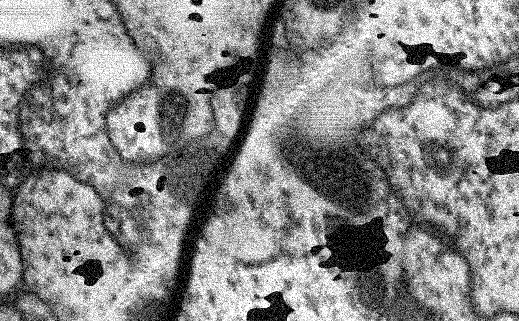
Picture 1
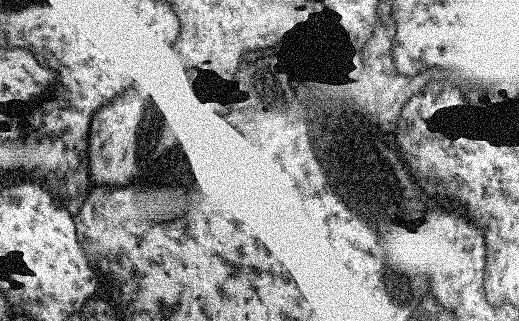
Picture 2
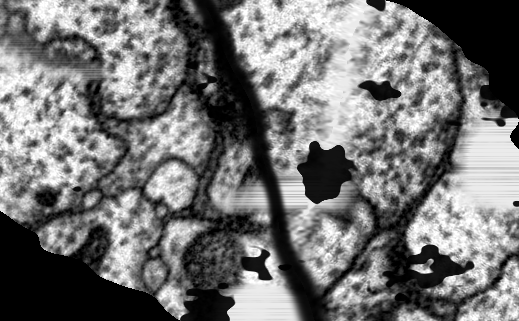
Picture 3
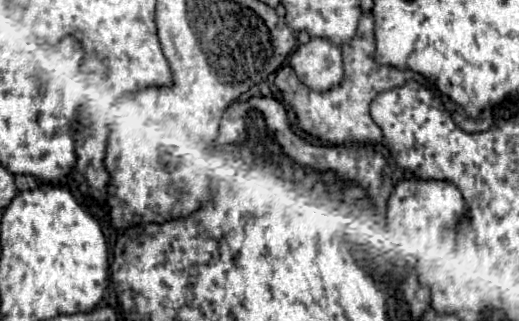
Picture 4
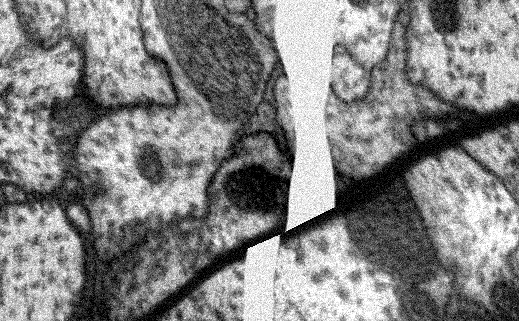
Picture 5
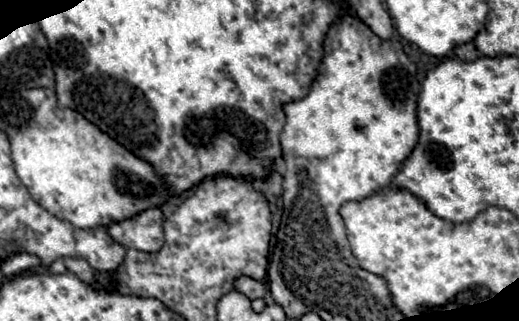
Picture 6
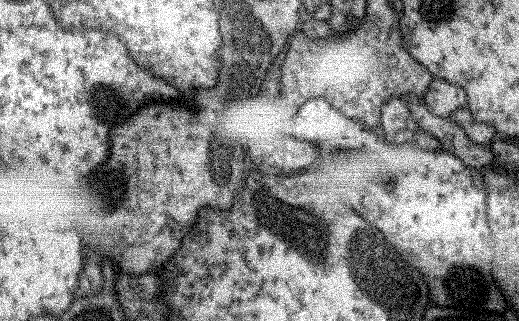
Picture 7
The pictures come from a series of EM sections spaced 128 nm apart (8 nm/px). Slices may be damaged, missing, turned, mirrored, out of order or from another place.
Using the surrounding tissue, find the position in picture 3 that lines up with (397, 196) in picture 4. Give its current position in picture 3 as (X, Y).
(199, 35)

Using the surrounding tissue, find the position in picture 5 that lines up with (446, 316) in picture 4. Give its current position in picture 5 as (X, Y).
(469, 306)

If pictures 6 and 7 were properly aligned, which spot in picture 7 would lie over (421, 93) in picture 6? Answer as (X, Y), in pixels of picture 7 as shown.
(84, 166)

